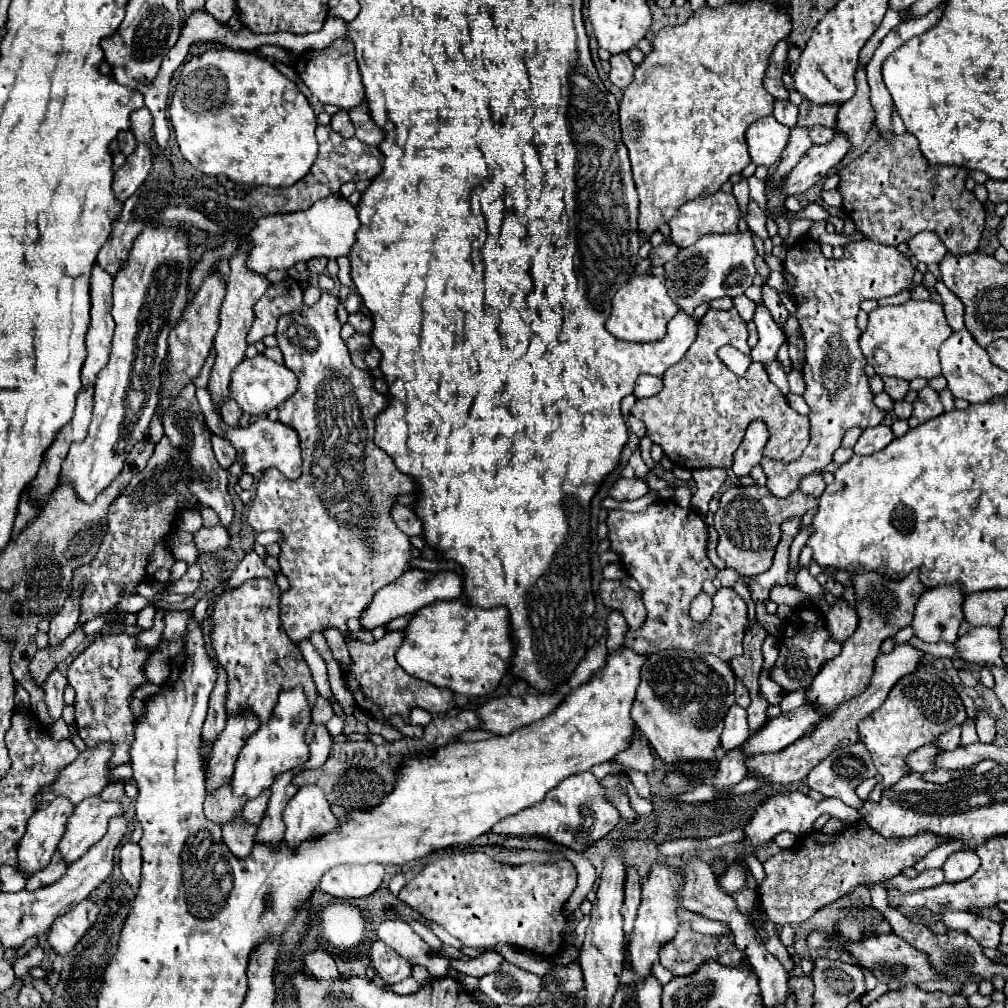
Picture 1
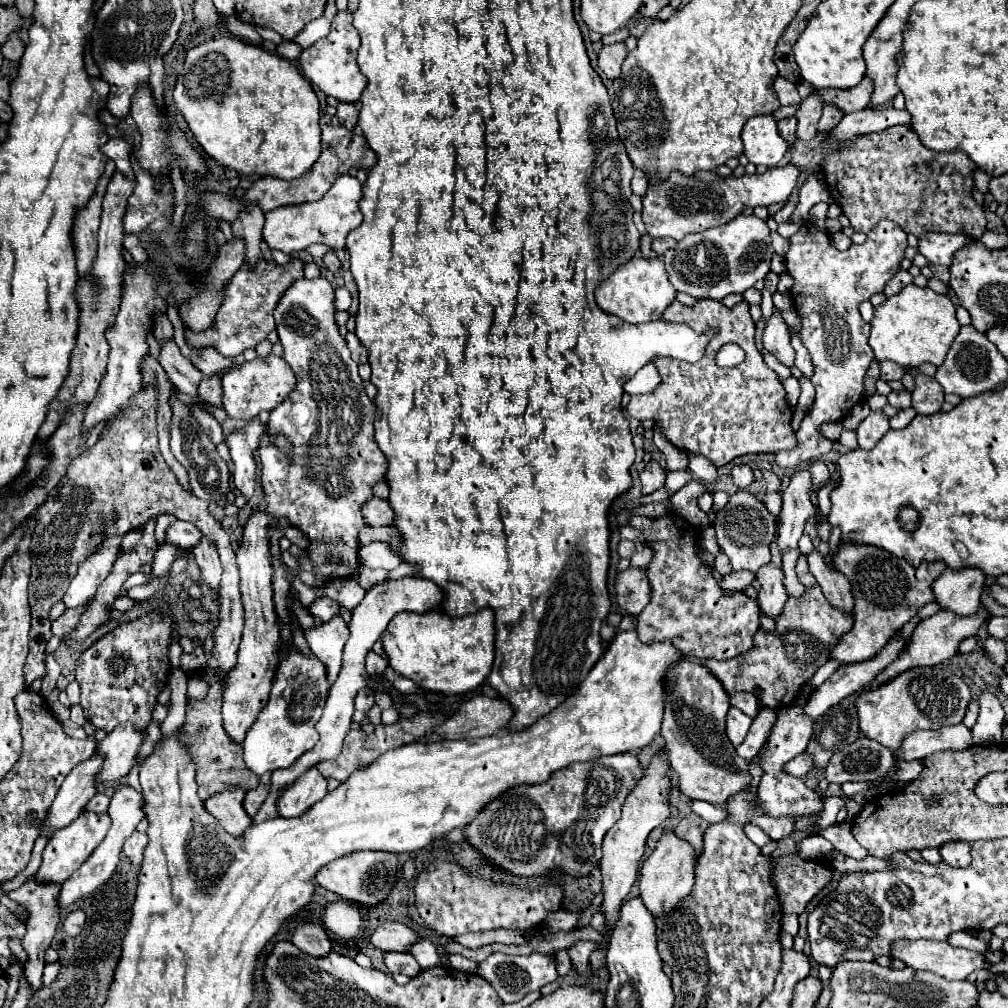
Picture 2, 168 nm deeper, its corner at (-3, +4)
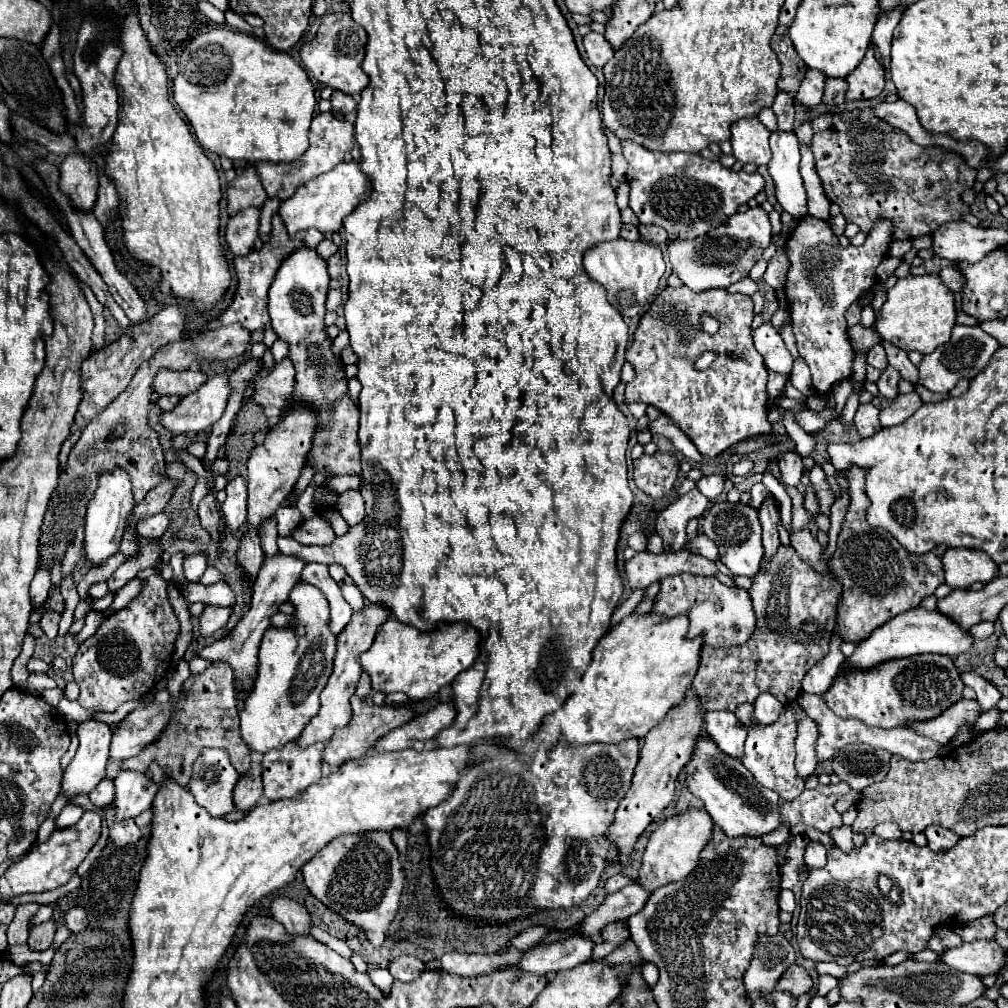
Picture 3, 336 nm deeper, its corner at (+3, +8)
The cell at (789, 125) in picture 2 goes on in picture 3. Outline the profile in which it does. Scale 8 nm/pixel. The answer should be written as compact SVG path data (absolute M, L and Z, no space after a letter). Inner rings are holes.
M774 129L770 135L772 161L768 171L776 183L776 199L786 213L794 219L806 217L806 189L802 187L800 165L800 143L794 131Z

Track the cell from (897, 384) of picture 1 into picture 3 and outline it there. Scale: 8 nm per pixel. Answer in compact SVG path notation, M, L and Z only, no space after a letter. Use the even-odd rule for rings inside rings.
M880 343L870 349L870 353L868 353L868 363L870 363L872 367L880 369L880 371L888 367L888 363L886 363L886 351L884 351L884 347L882 347Z

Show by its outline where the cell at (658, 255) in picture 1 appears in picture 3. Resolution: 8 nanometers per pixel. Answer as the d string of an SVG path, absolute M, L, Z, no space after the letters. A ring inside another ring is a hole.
M640 225L638 227L640 235L642 235L642 241L650 243L650 245L662 245L668 241L668 235L662 227L656 227L656 225Z

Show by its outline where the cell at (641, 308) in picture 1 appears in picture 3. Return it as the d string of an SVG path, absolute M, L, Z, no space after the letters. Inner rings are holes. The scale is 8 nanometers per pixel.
M620 237L616 241L598 243L592 249L588 249L584 257L584 269L592 281L600 283L608 291L610 305L618 309L618 313L624 319L632 319L644 313L650 299L658 293L658 285L664 275L666 263L664 263L662 251L656 245L650 245L644 241L630 243Z

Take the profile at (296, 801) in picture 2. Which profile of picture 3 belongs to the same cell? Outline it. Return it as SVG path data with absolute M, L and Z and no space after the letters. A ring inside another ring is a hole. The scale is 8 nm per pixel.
M288 743L282 749L274 749L268 751L262 759L262 781L264 781L264 795L270 801L278 801L278 799L290 799L292 795L300 795L302 791L306 791L306 787L310 787L312 783L318 783L320 779L320 765L322 765L322 749L324 743L314 743L306 749L300 749L296 743Z

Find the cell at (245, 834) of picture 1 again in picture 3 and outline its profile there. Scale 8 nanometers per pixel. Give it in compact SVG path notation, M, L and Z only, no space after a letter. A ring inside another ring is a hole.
M204 749L194 763L188 791L210 815L224 817L236 809L232 803L232 791L238 777L238 771L222 749Z

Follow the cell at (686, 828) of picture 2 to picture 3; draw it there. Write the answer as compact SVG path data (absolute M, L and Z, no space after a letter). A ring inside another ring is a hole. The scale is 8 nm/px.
M682 771L682 775L680 775L680 783L682 783L682 791L680 791L680 797L678 797L678 801L676 801L676 813L680 815L682 811L688 811L688 809L704 809L702 801L698 801L698 799L686 789L686 785L684 785L684 771Z

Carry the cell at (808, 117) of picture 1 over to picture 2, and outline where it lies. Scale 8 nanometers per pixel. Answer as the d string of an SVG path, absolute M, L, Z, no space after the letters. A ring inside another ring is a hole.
M864 77L860 85L852 89L832 89L832 91L820 91L824 103L836 103L844 113L860 111L870 105L874 91L874 83L870 77Z

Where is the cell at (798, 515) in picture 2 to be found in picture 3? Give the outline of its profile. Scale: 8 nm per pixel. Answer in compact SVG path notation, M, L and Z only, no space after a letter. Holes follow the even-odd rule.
M796 451L782 453L778 459L778 467L780 467L780 481L784 487L798 487L800 485L804 465L802 465L802 457Z

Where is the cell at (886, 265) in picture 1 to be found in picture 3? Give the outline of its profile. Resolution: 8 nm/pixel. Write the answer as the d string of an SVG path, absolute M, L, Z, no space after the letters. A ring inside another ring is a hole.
M806 215L798 221L786 241L784 251L790 259L790 271L784 291L790 303L798 353L806 359L812 371L812 383L818 395L828 395L834 383L850 379L854 373L854 349L848 339L846 311L860 295L878 283L876 267L888 255L892 235L894 231L890 231L890 219L876 219L864 245L840 247L834 243L838 239L826 221Z

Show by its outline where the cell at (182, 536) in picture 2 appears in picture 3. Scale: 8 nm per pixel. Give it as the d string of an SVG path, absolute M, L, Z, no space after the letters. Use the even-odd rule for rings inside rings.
M166 513L152 515L152 517L148 517L148 519L144 519L144 521L140 521L136 525L138 533L142 537L146 537L146 539L158 539L158 537L162 537L164 531L166 531L166 527L168 527L168 515Z

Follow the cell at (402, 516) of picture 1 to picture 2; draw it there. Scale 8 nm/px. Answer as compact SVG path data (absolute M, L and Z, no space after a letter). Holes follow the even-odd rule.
M372 497L362 505L362 517L370 527L382 527L392 525L392 509L388 507L386 499Z

